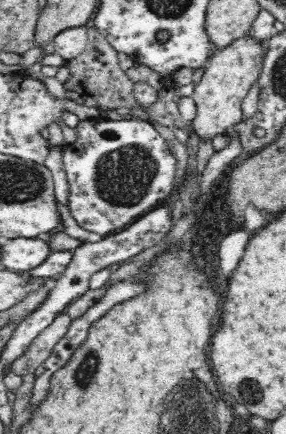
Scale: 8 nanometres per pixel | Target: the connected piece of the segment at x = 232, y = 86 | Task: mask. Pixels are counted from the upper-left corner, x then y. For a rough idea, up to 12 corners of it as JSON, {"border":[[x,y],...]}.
{"border":[[246,34],[216,51],[191,95],[194,137],[242,121],[269,41]]}

